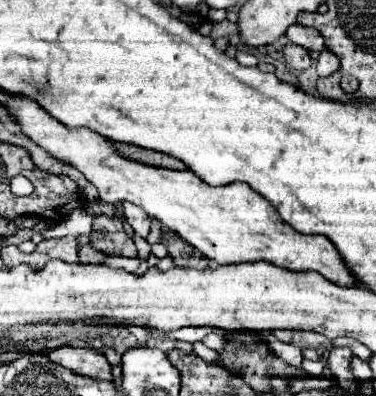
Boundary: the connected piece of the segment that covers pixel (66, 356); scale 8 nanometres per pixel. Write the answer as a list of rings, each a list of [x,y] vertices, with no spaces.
[[[62,346],[48,352],[48,358],[56,364],[62,364],[64,368],[72,370],[80,376],[90,376],[98,380],[112,380],[112,366],[104,358],[102,352],[94,348],[72,348]]]

